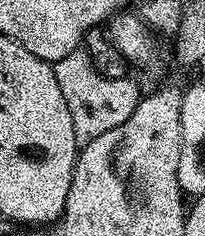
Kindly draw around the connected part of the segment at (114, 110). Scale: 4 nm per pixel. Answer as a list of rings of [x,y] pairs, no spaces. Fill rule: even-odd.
[[[85,49],[67,53],[58,63],[53,64],[55,79],[59,81],[59,89],[63,93],[63,101],[67,101],[67,109],[71,113],[71,125],[75,125],[75,137],[78,144],[89,143],[102,133],[115,129],[115,125],[123,125],[135,113],[137,103],[143,94],[132,83],[132,78],[112,79],[100,72]]]

